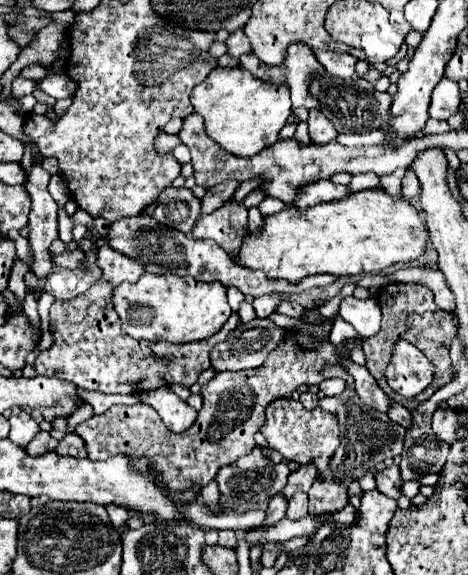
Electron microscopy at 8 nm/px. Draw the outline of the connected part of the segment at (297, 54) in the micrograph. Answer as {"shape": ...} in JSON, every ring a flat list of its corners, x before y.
{"shape":[[296,42,288,48,288,58,280,66,264,66,256,56,246,54,240,58,240,66,248,70,252,76,260,78,262,82,274,84,274,86,288,86,292,94,292,108,306,108,306,110,320,110,324,116,328,116,330,122,334,122,338,134,366,134,372,128,380,128,382,122,390,118,392,108,392,96,388,92,378,92,372,82,362,78,336,78,316,62,314,52,308,50,302,42]]}

